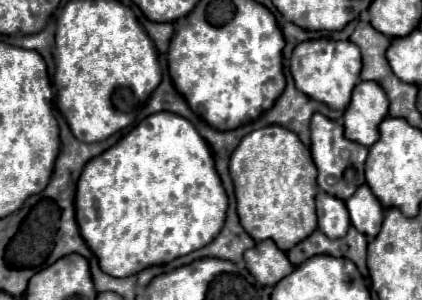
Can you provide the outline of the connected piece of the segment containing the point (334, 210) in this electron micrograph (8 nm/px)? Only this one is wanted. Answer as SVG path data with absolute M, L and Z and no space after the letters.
M322 190L316 196L316 214L318 214L318 228L332 240L342 238L350 228L350 216L344 202Z

